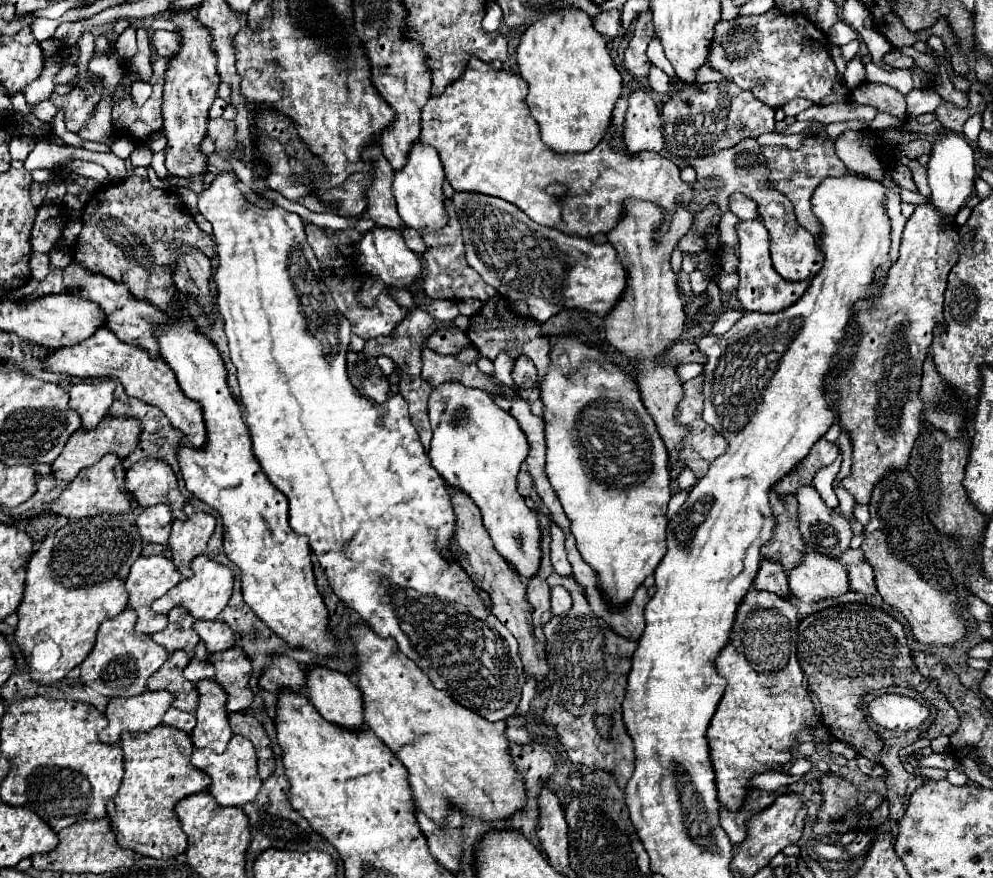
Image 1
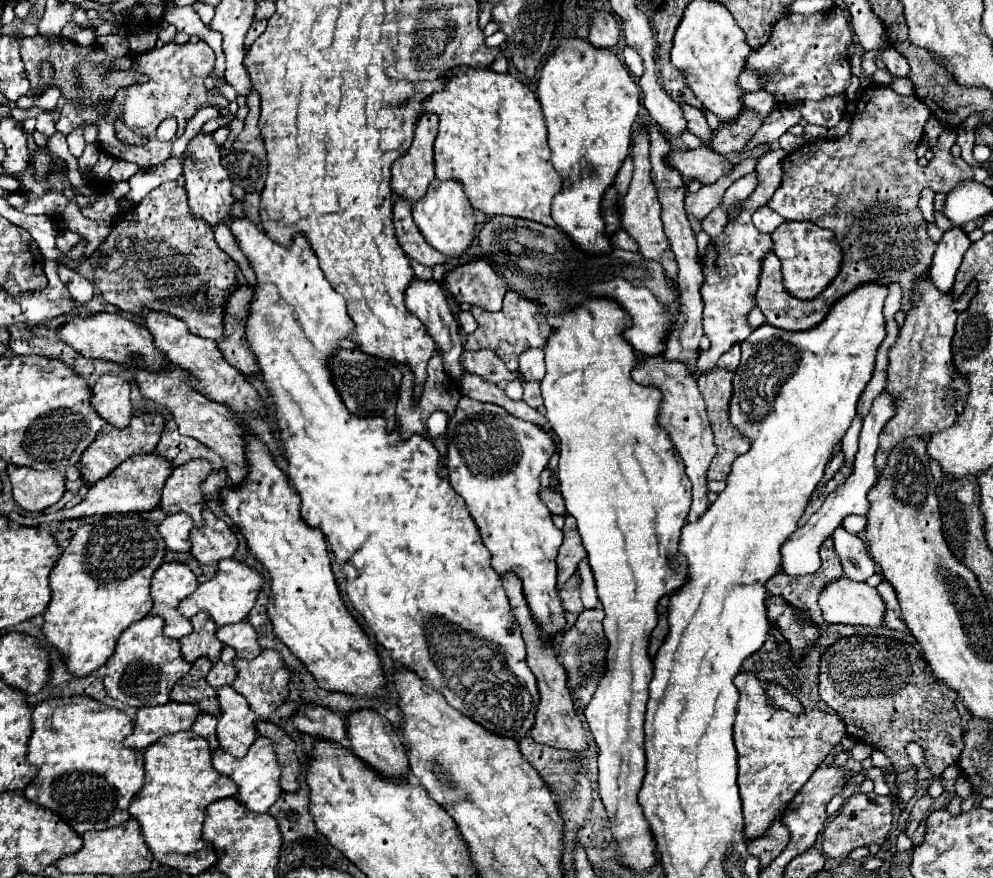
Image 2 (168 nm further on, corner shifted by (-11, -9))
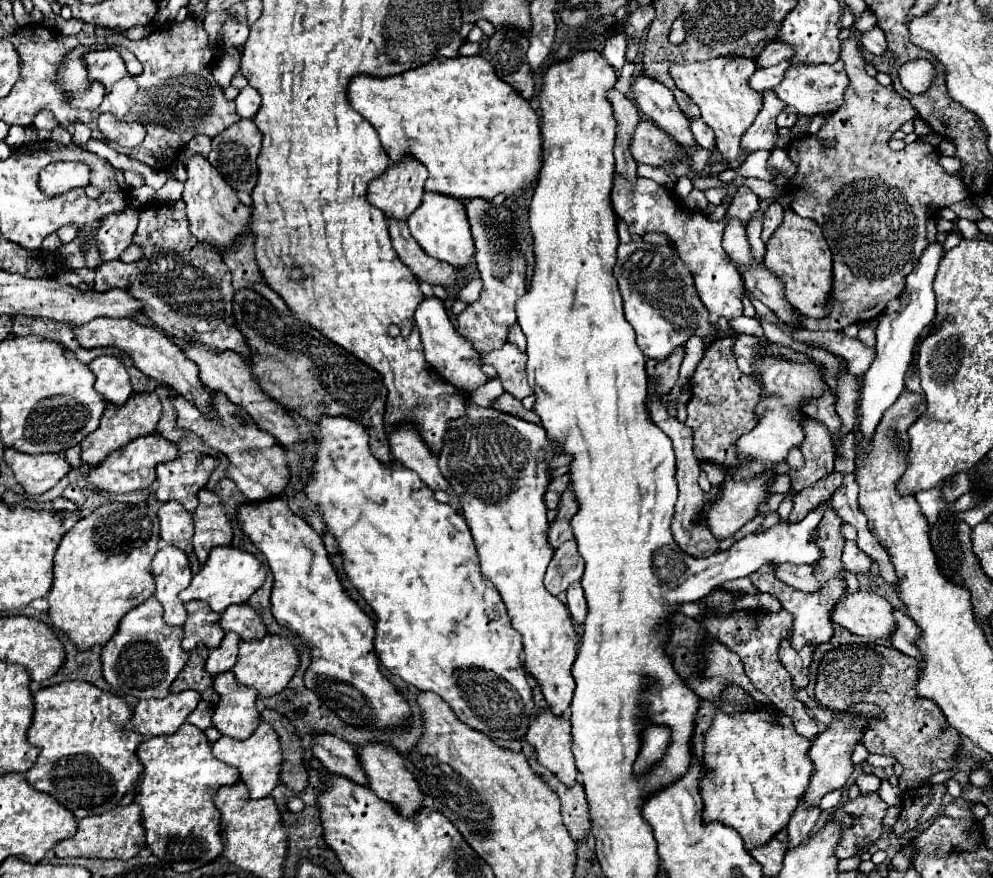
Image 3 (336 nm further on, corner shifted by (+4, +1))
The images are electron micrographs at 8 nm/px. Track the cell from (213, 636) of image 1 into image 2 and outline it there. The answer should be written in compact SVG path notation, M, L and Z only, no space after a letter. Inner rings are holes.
M246 620L218 628L216 636L218 636L220 642L224 642L226 646L236 648L238 658L252 660L252 658L256 658L256 656L262 652L260 644L258 644L258 632L256 632L256 630L252 628L252 624L248 624Z

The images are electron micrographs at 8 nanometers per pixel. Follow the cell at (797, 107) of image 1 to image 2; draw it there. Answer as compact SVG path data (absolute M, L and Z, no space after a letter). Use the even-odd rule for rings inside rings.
M836 94L830 98L822 98L818 102L804 100L796 104L802 118L810 124L818 124L824 128L834 128L846 114L846 94Z

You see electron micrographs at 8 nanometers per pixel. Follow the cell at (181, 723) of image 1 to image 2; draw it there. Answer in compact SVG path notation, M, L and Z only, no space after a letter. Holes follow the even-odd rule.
M200 714L200 718L192 726L192 730L196 734L200 734L202 738L206 738L210 742L210 748L212 750L218 750L220 748L218 746L218 738L216 738L216 724L218 724L216 716L212 716L212 714Z

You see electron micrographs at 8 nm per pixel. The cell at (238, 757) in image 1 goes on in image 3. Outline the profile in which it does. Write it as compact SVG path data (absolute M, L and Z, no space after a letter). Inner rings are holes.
M261 722L247 740L233 740L229 736L221 736L217 742L211 744L211 750L217 760L239 768L239 774L241 774L239 780L249 788L249 796L253 800L269 796L271 790L279 784L279 772L281 772L281 762L283 762L281 746L279 746L279 736L267 722Z

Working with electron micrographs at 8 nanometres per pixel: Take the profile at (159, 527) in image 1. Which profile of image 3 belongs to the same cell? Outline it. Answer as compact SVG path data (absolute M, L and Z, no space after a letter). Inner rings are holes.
M165 502L159 508L157 516L159 516L159 526L161 526L161 538L167 544L177 544L193 536L191 514L179 502Z

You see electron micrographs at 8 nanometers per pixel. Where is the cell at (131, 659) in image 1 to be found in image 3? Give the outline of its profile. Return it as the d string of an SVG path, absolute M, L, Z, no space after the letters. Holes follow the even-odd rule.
M155 598L145 600L119 622L115 636L101 648L101 670L107 684L123 698L165 698L169 684L177 678L187 662L187 652L181 648L183 630L169 626L161 618L161 604Z

